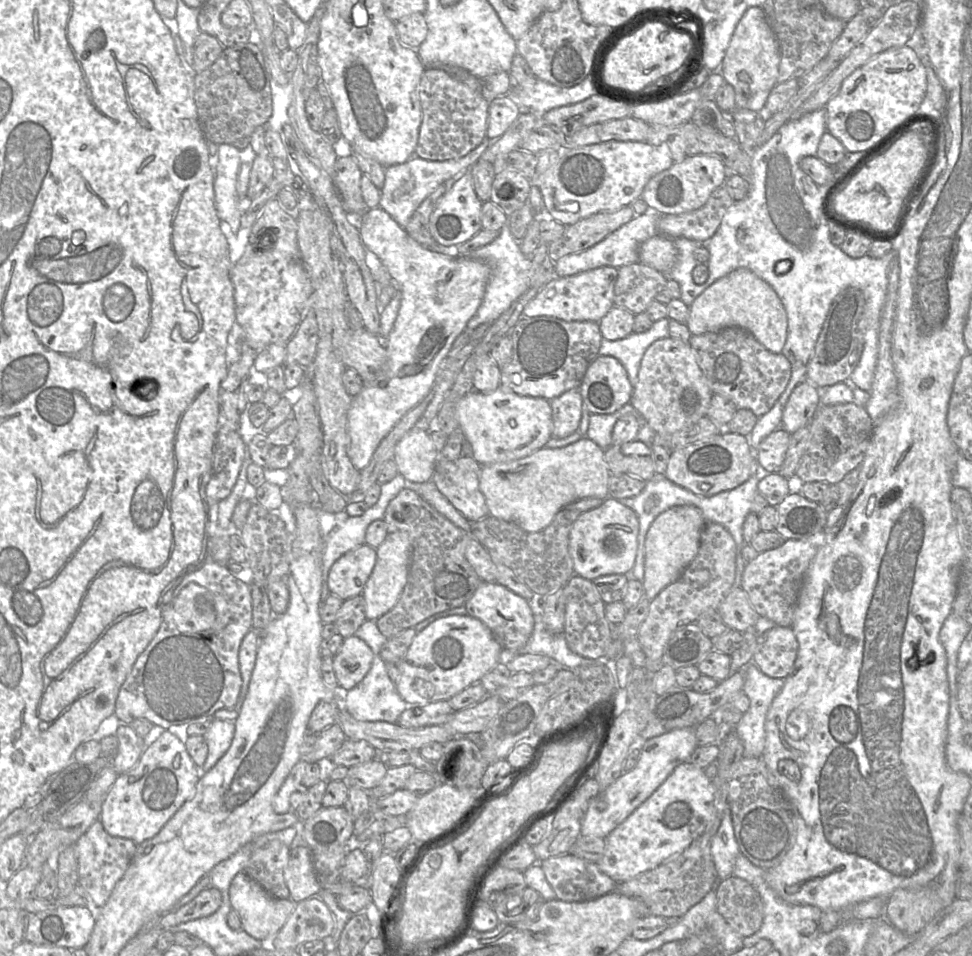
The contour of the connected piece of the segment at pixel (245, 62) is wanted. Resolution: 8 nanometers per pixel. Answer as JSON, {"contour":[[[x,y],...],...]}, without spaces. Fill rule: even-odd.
{"contour":[[[249,41],[224,48],[210,67],[196,73],[194,83],[194,98],[199,124],[206,141],[214,142],[217,145],[230,144],[243,150],[249,146],[255,129],[259,126],[267,126],[272,114],[270,74],[266,68],[262,51],[256,43]]]}

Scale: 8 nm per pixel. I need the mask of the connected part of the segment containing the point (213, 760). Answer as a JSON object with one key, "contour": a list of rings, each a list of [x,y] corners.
{"contour":[[[214,720],[203,737],[208,745],[208,755],[201,773],[208,772],[230,748],[235,733],[235,721]]]}

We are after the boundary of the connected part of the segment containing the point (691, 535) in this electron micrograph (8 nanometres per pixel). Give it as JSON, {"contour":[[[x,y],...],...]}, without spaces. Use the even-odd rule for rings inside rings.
{"contour":[[[675,506],[651,524],[645,541],[645,574],[642,581],[645,597],[654,599],[665,587],[675,582],[698,553],[701,533],[706,521],[695,506]]]}

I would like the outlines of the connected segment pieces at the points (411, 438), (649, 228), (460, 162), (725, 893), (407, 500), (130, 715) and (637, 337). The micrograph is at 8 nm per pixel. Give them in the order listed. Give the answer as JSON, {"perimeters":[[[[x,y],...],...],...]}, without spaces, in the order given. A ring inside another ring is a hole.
{"perimeters":[[[[413,429],[396,444],[393,458],[406,480],[426,482],[434,475],[438,451],[429,431]]],[[[650,209],[642,215],[636,215],[631,221],[624,224],[592,247],[561,257],[555,262],[556,275],[559,277],[571,276],[602,266],[619,268],[624,265],[639,262],[640,245],[647,239],[658,234],[658,219],[660,215],[664,214],[659,214]]],[[[495,140],[484,141],[467,155],[444,161],[430,161],[417,156],[402,164],[385,168],[385,182],[380,190],[379,207],[385,210],[402,227],[405,228],[420,204],[440,185],[451,183],[464,170],[469,170]]],[[[730,876],[718,881],[715,889],[717,911],[733,930],[746,937],[761,927],[764,905],[752,884]]],[[[404,488],[390,501],[383,521],[386,523],[388,533],[406,532],[412,546],[408,578],[402,594],[396,605],[388,613],[376,620],[379,631],[389,639],[407,628],[414,627],[436,613],[465,606],[483,581],[465,556],[469,533],[455,526],[413,490]]],[[[214,561],[205,562],[199,570],[185,576],[177,592],[190,583],[199,584],[210,592],[216,613],[215,622],[212,627],[201,632],[180,632],[173,622],[173,604],[169,603],[163,608],[163,620],[156,635],[137,658],[116,699],[114,715],[126,725],[136,720],[148,720],[167,730],[171,726],[205,721],[214,717],[217,711],[236,705],[242,686],[239,649],[243,638],[252,628],[250,584],[234,576],[227,565]]],[[[669,319],[655,321],[646,332],[631,333],[619,340],[602,339],[599,356],[617,358],[627,371],[633,387],[637,384],[640,364],[644,353],[655,341],[669,337]]]]}

